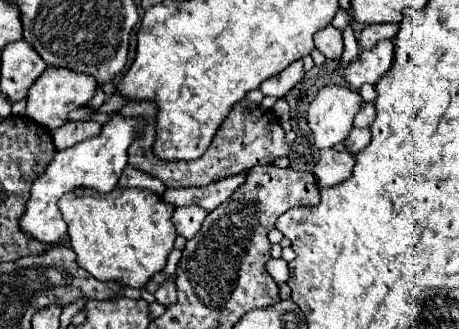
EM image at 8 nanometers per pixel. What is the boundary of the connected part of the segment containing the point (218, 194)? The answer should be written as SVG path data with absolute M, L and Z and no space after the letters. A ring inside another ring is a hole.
M246 173L220 179L206 187L188 187L188 189L166 189L164 201L182 207L182 205L200 205L206 211L214 211L220 203L224 203L242 183L246 181Z

